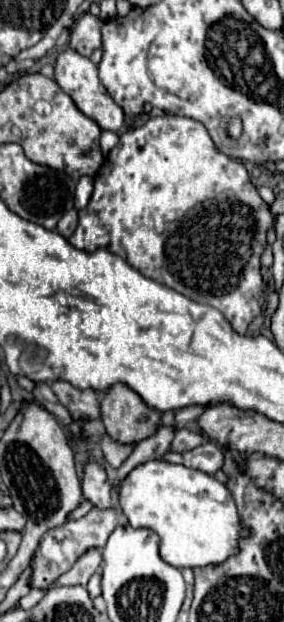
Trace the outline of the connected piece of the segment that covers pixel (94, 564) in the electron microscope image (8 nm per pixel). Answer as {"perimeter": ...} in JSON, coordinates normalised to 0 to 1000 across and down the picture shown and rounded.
{"perimeter":[[[306,883],[271,902],[264,902],[264,908],[236,918],[236,921],[222,921],[201,934],[187,934],[187,941],[173,941],[173,947],[180,944],[215,944],[215,941],[306,941],[306,934],[313,934],[313,928],[335,921],[335,915],[356,908],[356,886],[349,883]]]}

